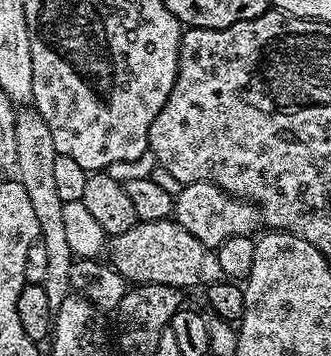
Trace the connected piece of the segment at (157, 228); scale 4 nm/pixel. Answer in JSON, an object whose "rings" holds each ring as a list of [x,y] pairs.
{"rings":[[[174,219],[138,221],[129,231],[116,234],[109,243],[107,255],[113,269],[130,284],[206,287],[224,280],[218,252],[207,248]]]}

